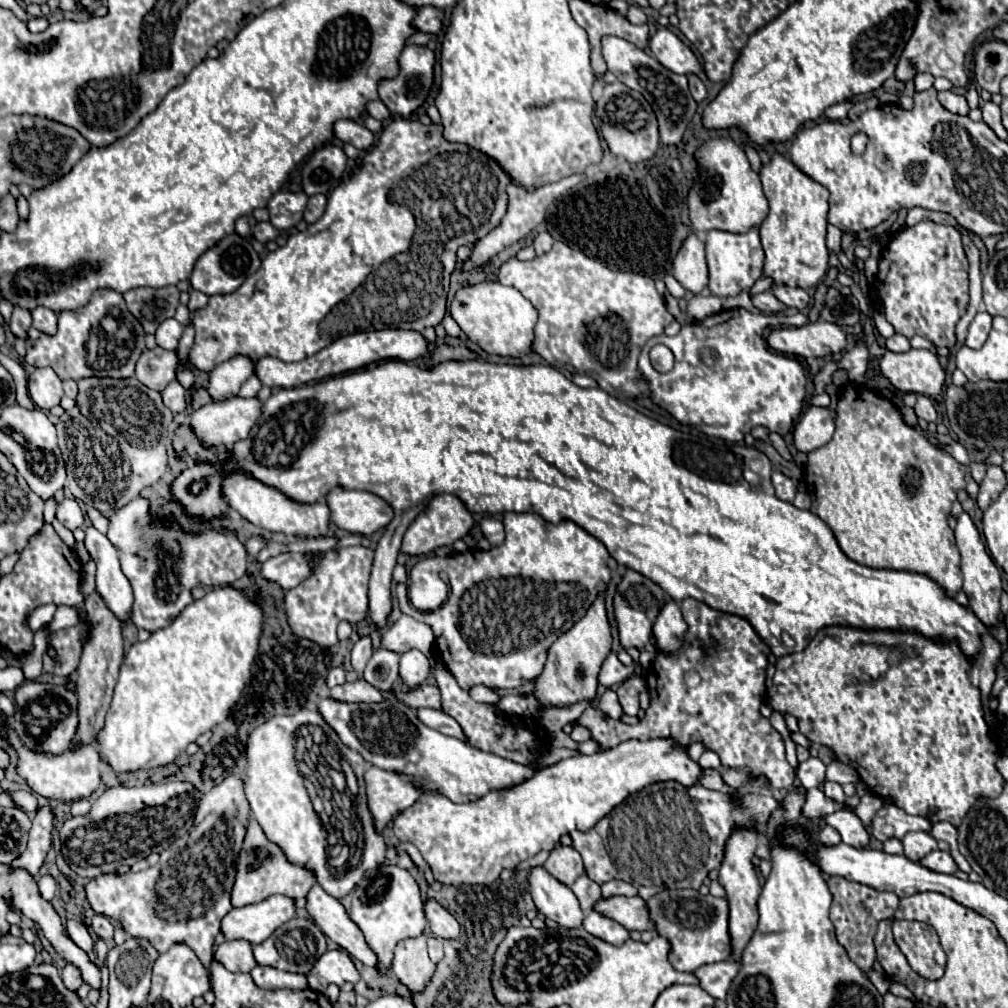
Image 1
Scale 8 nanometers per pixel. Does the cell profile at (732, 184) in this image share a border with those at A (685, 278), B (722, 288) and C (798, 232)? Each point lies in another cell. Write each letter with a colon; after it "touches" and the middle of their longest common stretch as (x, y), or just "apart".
A: touches (697, 233)
B: touches (731, 231)
C: touches (766, 199)

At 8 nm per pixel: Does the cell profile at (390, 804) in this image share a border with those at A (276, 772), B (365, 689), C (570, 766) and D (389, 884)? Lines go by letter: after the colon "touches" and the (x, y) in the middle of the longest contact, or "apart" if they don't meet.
A: touches (368, 803)
B: apart
C: touches (404, 809)
D: apart

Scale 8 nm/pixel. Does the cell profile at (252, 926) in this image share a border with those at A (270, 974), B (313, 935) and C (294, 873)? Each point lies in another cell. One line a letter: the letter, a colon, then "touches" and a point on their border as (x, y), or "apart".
A: apart
B: touches (274, 931)
C: touches (264, 899)

